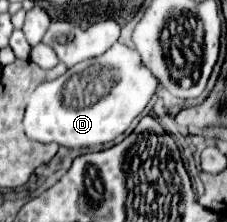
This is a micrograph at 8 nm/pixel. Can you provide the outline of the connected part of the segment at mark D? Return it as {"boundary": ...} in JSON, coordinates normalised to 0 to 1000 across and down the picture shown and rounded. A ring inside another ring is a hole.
{"boundary":[[[507,198],[463,243],[330,288],[251,360],[172,378],[110,495],[110,604],[322,676],[480,649],[639,495],[692,414],[692,378],[700,360],[621,288],[586,216]]]}

